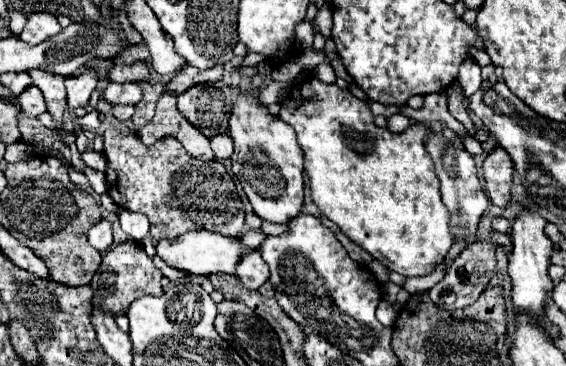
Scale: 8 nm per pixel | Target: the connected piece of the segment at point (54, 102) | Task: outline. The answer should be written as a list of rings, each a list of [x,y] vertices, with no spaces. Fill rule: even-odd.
[[[30,70],[32,84],[44,94],[48,112],[56,122],[62,122],[62,114],[66,110],[66,92],[64,92],[64,76],[50,74],[44,70]]]

